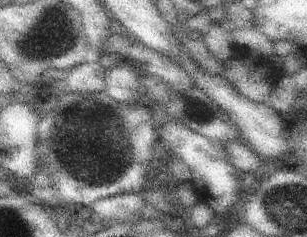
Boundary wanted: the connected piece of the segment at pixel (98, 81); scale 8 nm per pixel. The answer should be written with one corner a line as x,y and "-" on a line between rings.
87,60
69,70
66,85
73,93
99,93
106,88
107,69
100,61

